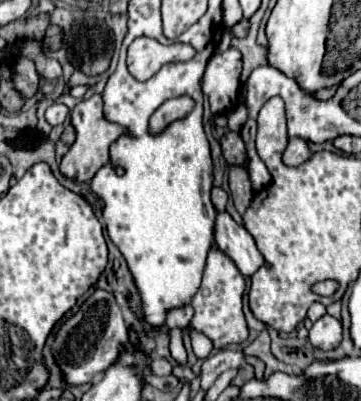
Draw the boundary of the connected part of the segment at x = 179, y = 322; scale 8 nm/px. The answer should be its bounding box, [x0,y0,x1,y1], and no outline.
[167,306,193,330]

